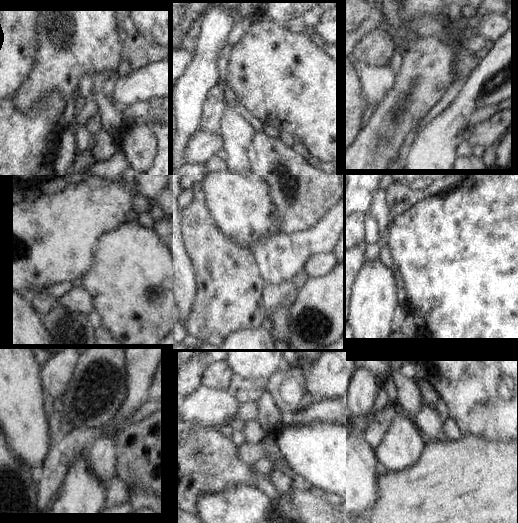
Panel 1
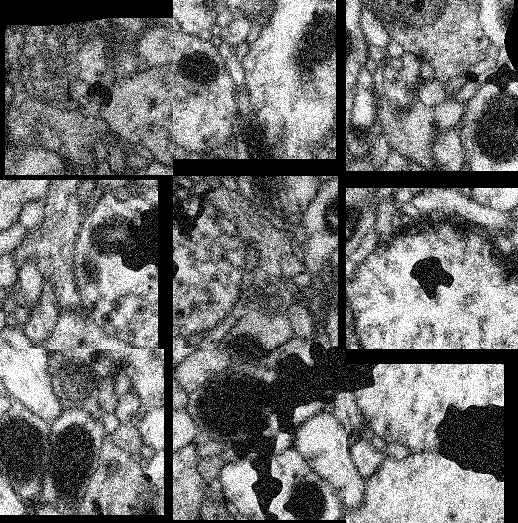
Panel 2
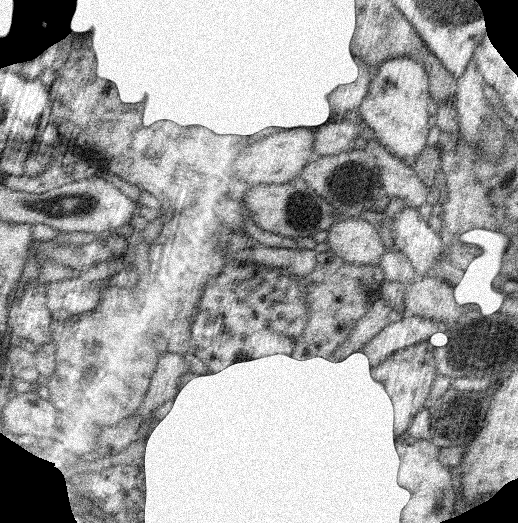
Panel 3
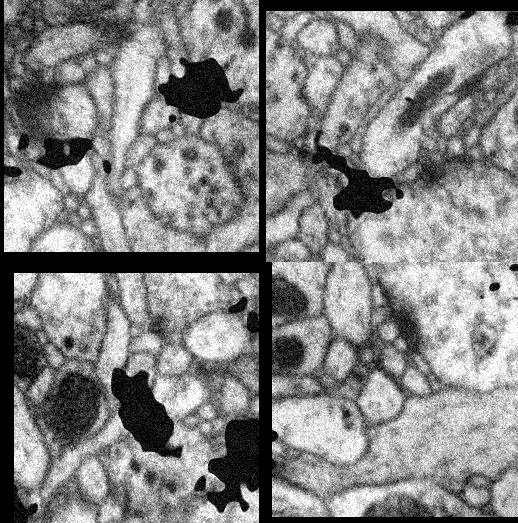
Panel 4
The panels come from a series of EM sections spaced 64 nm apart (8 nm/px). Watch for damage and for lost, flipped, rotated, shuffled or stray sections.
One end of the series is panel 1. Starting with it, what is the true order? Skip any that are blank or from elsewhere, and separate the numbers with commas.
1, 4, 3, 2

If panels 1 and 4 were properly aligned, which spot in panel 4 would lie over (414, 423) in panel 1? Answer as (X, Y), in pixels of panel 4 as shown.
(393, 380)

